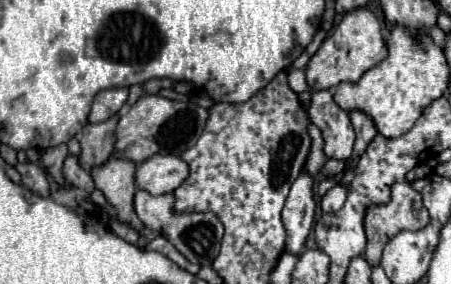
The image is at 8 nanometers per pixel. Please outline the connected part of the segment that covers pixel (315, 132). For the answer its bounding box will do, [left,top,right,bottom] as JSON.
[306,124,326,174]

